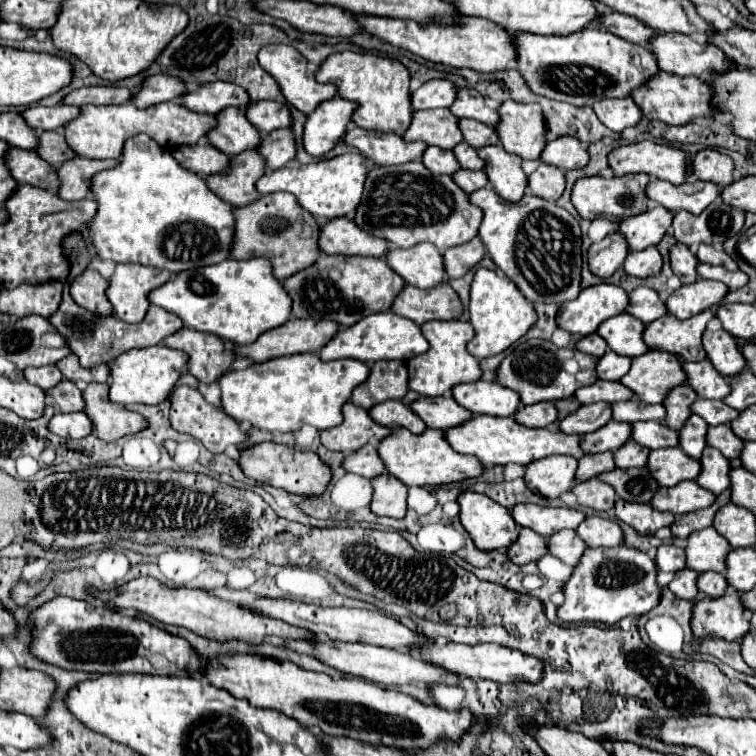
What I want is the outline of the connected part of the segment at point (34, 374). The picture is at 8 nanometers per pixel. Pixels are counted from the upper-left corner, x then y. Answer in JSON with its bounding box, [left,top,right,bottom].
[23,364,63,390]

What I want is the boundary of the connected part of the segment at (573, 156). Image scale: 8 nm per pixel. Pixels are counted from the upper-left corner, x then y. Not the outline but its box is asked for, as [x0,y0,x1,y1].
[541,136,589,170]

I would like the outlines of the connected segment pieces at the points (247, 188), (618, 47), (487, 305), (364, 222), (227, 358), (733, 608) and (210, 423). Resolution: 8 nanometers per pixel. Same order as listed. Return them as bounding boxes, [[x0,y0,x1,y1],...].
[[205,150,263,206],[515,28,659,106],[467,268,537,360],[353,160,483,250],[163,328,235,382],[691,586,749,640],[169,386,245,454]]

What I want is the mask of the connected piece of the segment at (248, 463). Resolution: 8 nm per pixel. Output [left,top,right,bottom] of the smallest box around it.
[237,442,331,496]

